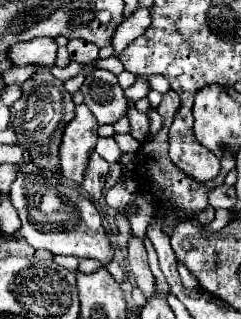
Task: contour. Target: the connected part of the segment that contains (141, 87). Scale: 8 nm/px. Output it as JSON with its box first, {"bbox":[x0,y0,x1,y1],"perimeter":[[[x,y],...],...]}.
{"bbox":[125,78,149,102],"perimeter":[[[138,78],[130,88],[125,90],[125,95],[127,98],[130,98],[132,102],[138,102],[140,98],[146,97],[148,92],[149,85],[143,79]]]}

